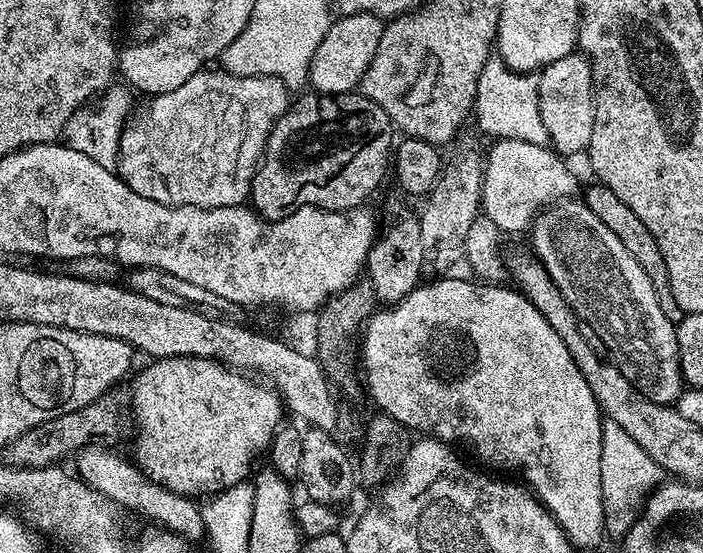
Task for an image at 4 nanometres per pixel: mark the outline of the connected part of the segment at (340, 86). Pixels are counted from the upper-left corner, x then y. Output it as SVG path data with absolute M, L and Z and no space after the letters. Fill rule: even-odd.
M370 12L333 19L326 38L322 38L318 50L314 50L314 58L308 71L308 84L316 87L313 89L322 96L341 96L357 91L378 50L378 42L382 42L384 25L385 21Z

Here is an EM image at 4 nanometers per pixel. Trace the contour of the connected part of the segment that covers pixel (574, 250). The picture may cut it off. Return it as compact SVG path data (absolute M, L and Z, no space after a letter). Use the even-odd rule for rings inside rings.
M565 198L544 209L531 225L531 251L550 274L554 286L576 311L585 325L596 331L596 336L608 347L610 360L617 370L631 382L650 402L675 405L682 393L680 359L676 349L676 329L673 321L662 314L654 286L646 278L646 270L634 258L617 236L587 208L580 198Z

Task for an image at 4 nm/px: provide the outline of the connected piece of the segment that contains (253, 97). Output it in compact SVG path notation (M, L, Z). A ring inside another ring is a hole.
M217 70L196 72L178 90L151 97L148 109L140 120L127 121L120 136L118 175L142 198L169 206L181 204L195 208L225 208L243 205L252 191L252 179L264 156L264 147L284 111L290 106L290 90L278 78L270 75L232 76Z

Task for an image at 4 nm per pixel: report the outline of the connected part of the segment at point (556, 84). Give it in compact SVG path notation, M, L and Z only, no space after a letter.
M573 54L550 62L538 73L540 90L538 106L542 114L542 126L546 126L551 147L565 158L573 158L587 149L590 134L594 134L596 121L597 89L594 87L592 61L583 54Z

